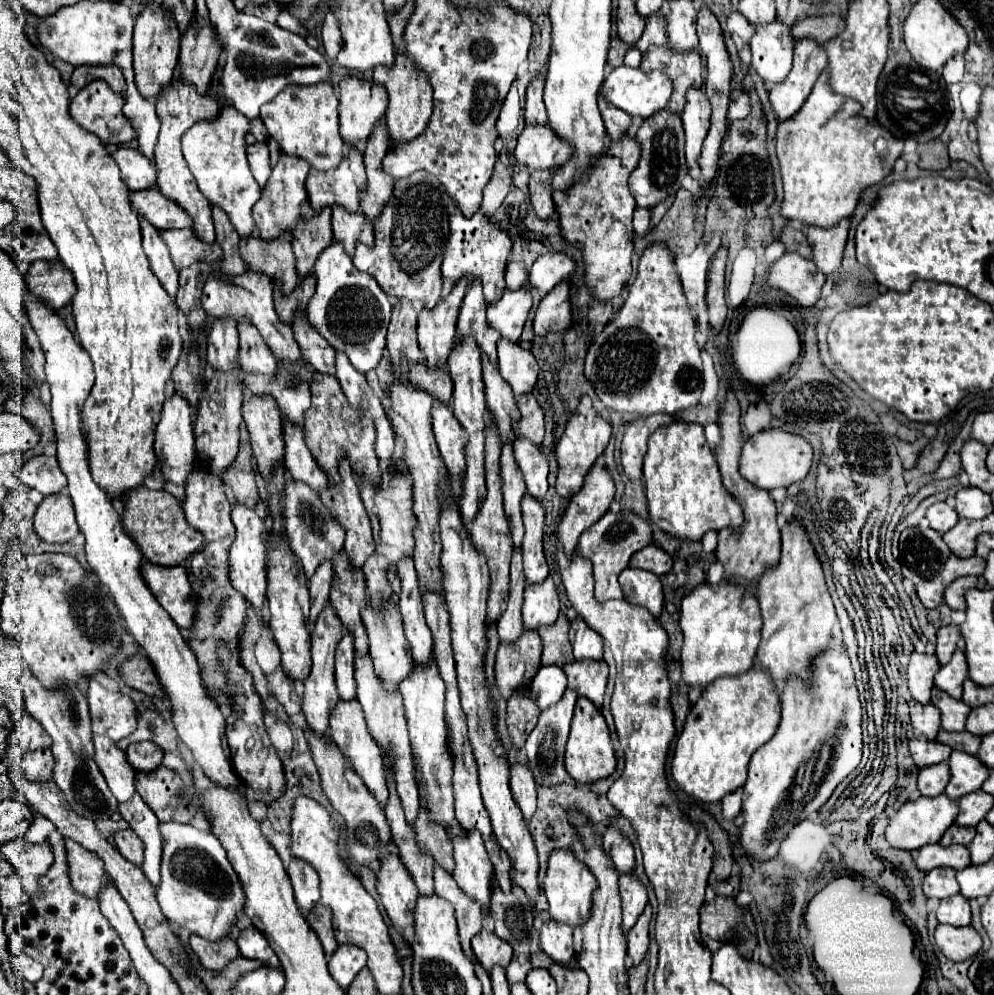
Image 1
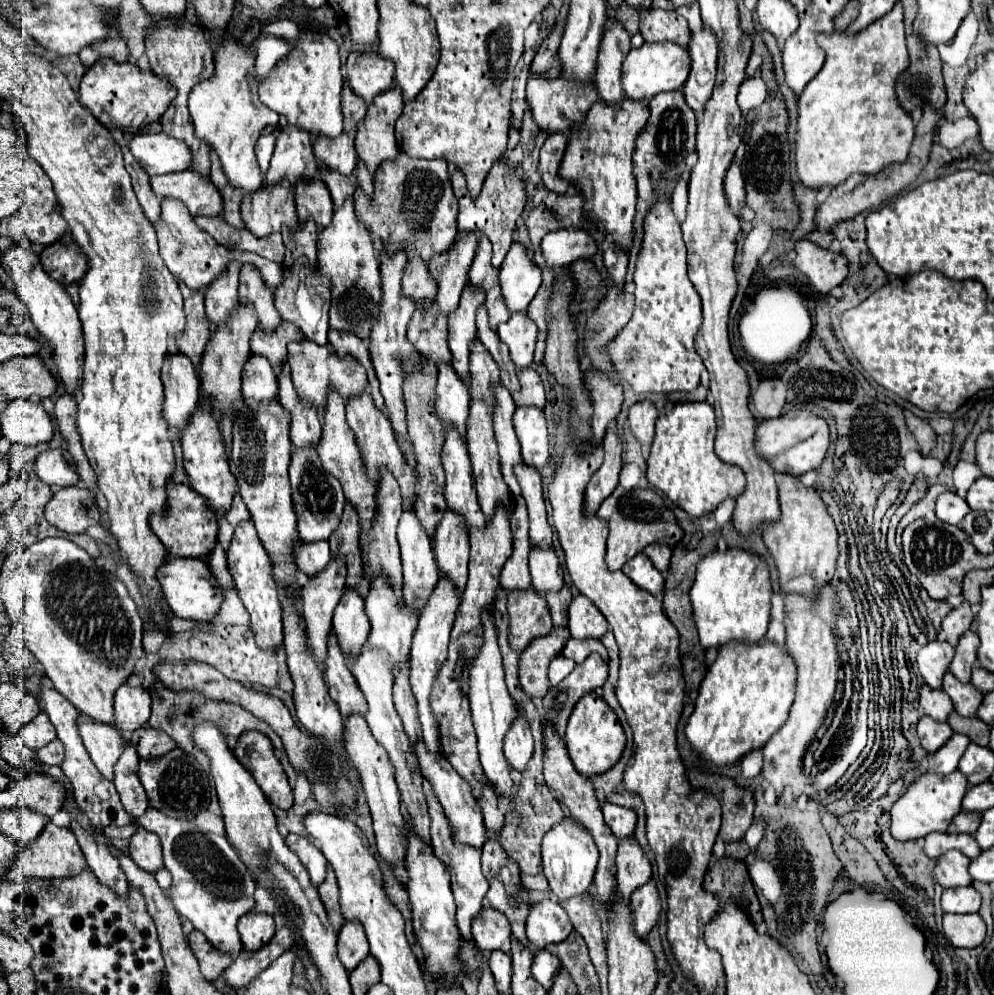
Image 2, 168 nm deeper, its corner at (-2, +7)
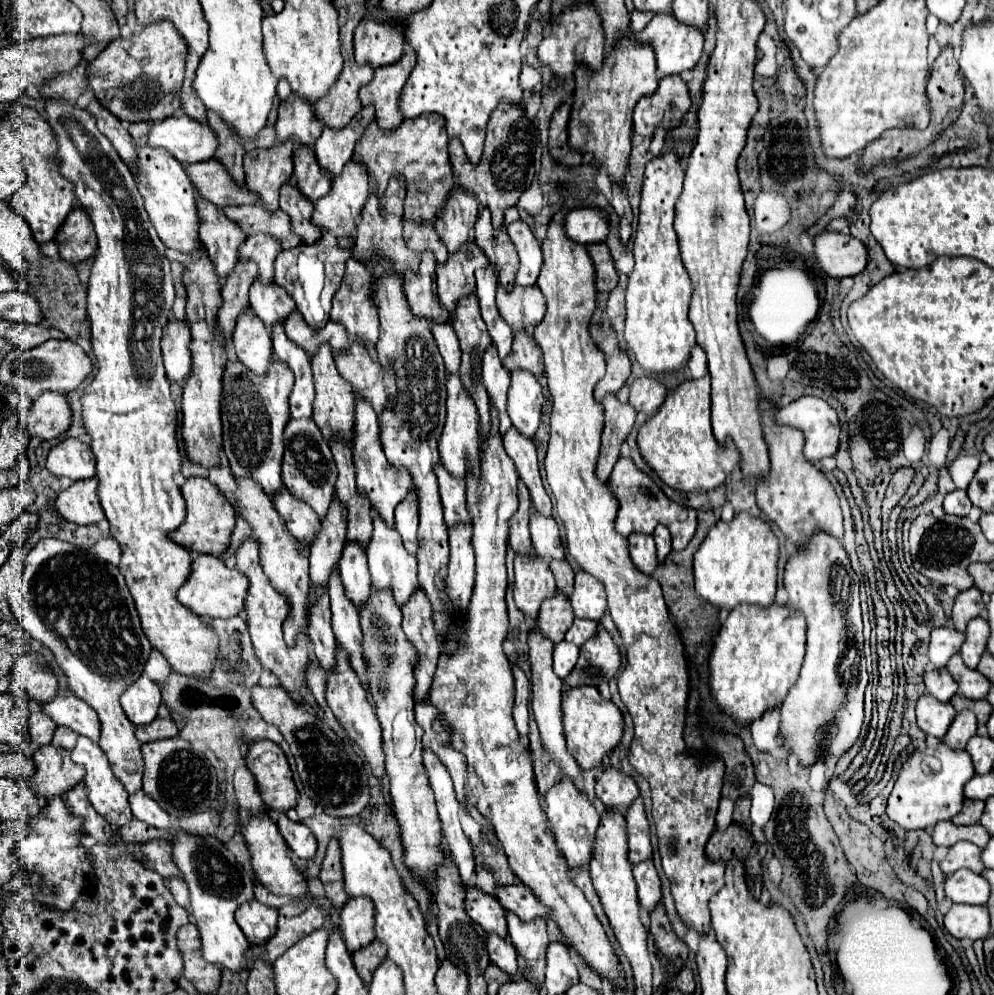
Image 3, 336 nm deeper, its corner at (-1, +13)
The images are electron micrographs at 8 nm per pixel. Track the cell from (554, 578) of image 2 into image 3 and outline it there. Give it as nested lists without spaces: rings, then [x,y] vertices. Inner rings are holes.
[[[531,512],[529,528],[533,538],[535,554],[541,558],[563,558],[563,546],[559,538],[559,526],[553,516],[539,516],[539,512]]]

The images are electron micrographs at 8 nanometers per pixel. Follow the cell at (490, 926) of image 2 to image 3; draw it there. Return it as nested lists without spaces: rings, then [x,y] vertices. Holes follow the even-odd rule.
[[[471,886],[467,888],[465,896],[465,910],[467,914],[481,924],[481,928],[489,932],[497,932],[501,938],[507,936],[507,920],[505,920],[505,908],[497,902],[495,896],[481,892],[479,888]]]

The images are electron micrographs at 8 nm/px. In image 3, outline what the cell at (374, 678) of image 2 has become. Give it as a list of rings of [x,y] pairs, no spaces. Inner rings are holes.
[[[335,568],[335,572],[331,572],[329,596],[331,596],[333,632],[335,632],[337,644],[349,652],[355,672],[359,674],[361,682],[367,686],[367,668],[365,668],[365,660],[363,660],[363,634],[361,634],[361,626],[359,626],[359,612],[347,600],[347,594],[343,592],[343,582],[339,580],[339,568]]]

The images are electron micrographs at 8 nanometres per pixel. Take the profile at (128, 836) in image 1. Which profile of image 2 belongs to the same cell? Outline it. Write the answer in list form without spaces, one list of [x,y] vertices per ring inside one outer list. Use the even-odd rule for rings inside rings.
[[[138,826],[136,834],[130,838],[130,856],[146,872],[156,872],[162,868],[162,846],[156,834]]]

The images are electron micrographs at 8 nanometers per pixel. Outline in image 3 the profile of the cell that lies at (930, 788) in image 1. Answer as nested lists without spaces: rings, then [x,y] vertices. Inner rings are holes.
[[[963,710],[955,716],[953,724],[949,726],[949,732],[945,734],[945,742],[951,746],[951,748],[957,748],[957,750],[963,750],[967,740],[971,736],[975,736],[977,732],[977,718],[971,710]]]

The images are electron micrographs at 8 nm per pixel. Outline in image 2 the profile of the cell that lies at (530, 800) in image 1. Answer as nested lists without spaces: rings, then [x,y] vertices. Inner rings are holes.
[[[518,714],[516,722],[512,724],[504,740],[504,756],[514,770],[524,772],[532,758],[532,752],[534,752],[534,742],[532,742],[528,722],[522,718],[522,714]]]

